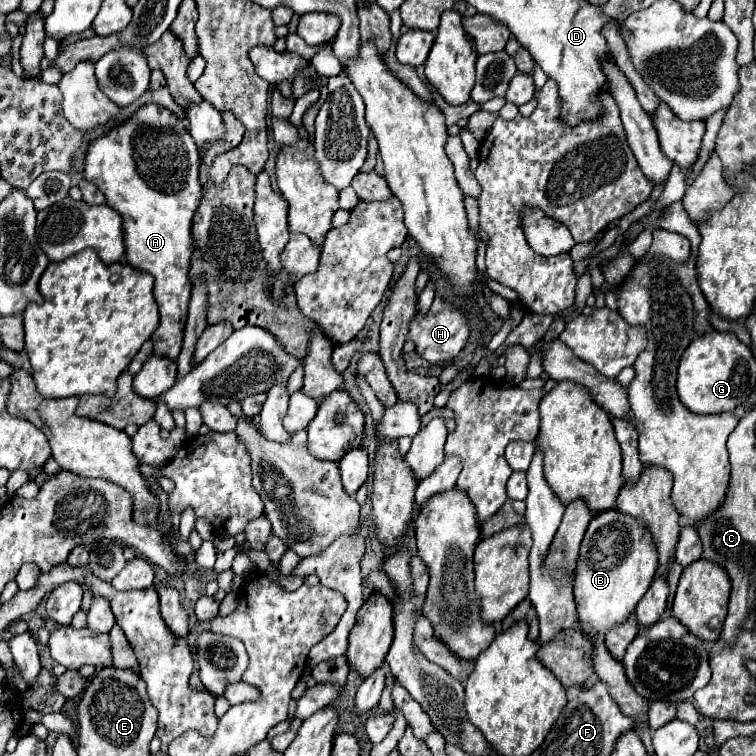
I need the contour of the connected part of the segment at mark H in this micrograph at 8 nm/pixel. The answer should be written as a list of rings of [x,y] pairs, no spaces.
[[[436,296],[428,316],[416,314],[414,322],[410,324],[408,340],[412,340],[416,344],[416,352],[424,360],[428,360],[432,364],[438,364],[438,362],[454,360],[458,356],[458,352],[464,348],[464,344],[468,340],[468,334],[470,334],[470,330],[468,330],[468,320],[466,320],[464,312],[462,310],[454,310],[452,306],[442,302],[440,296]]]

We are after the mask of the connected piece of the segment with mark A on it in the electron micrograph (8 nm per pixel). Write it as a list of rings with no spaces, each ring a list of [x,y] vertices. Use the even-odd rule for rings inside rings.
[[[154,102],[144,104],[126,122],[114,126],[110,132],[90,142],[82,172],[82,176],[88,182],[96,184],[102,190],[108,206],[122,216],[128,264],[146,270],[154,276],[154,298],[160,308],[160,324],[152,334],[154,354],[162,354],[170,360],[176,360],[182,348],[184,324],[188,316],[188,300],[192,292],[192,284],[188,280],[190,256],[192,256],[190,228],[192,228],[192,216],[202,198],[202,186],[198,182],[200,150],[192,140],[190,132],[182,124],[184,122],[176,118],[168,108],[162,108]]]

